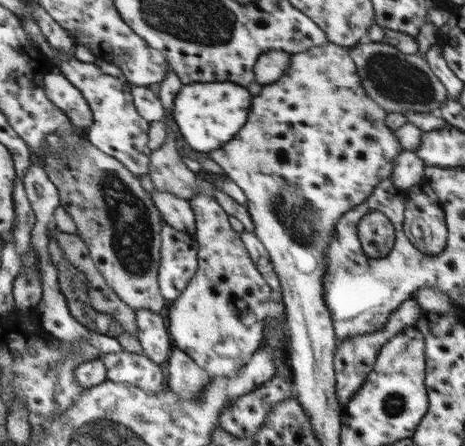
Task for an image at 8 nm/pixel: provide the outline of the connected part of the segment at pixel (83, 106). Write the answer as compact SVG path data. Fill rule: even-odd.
M62 71L47 75L48 96L67 112L72 121L87 130L94 123L94 111L84 92L76 87Z

